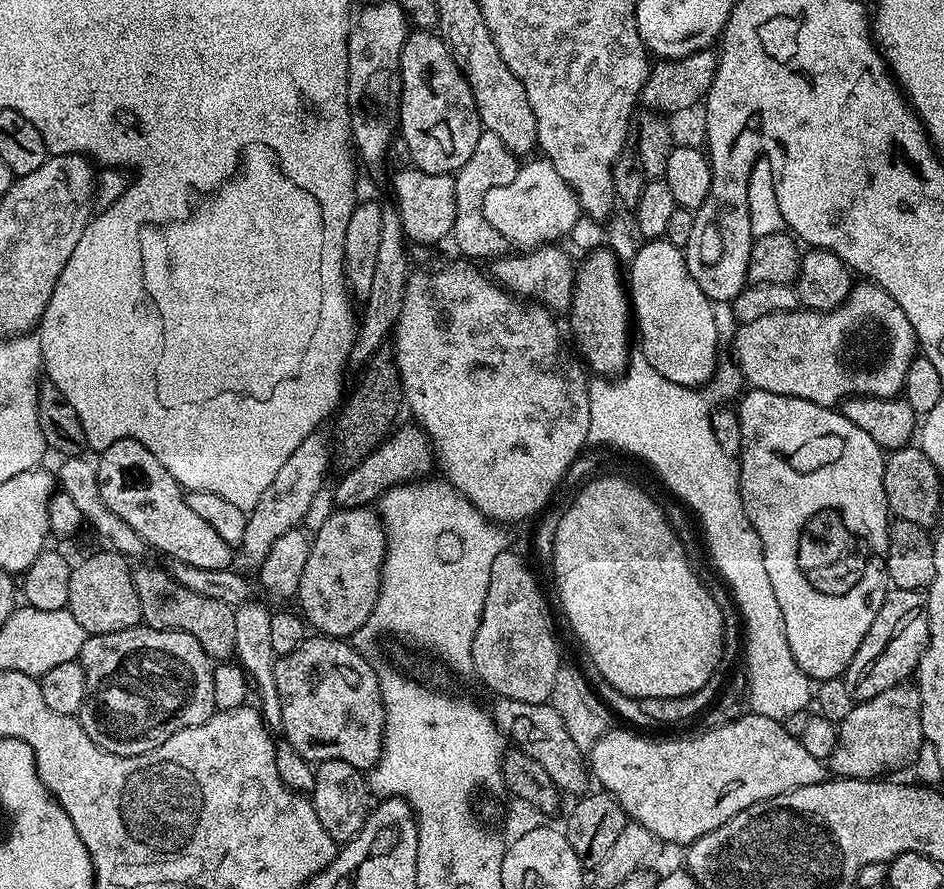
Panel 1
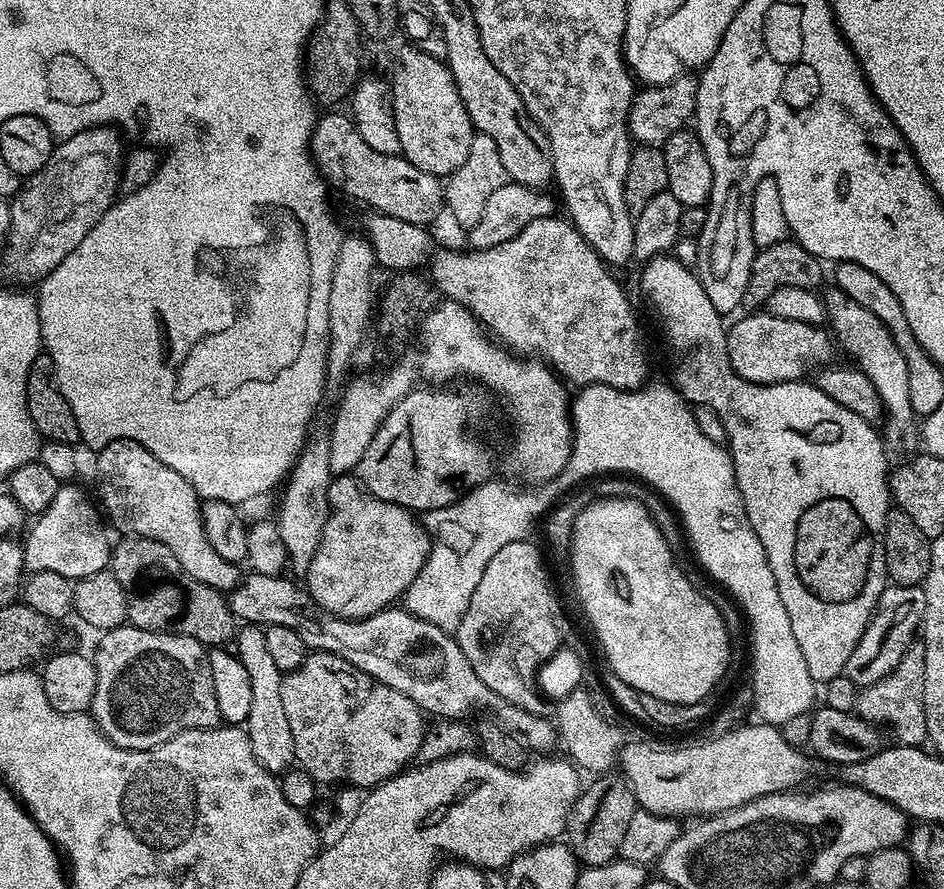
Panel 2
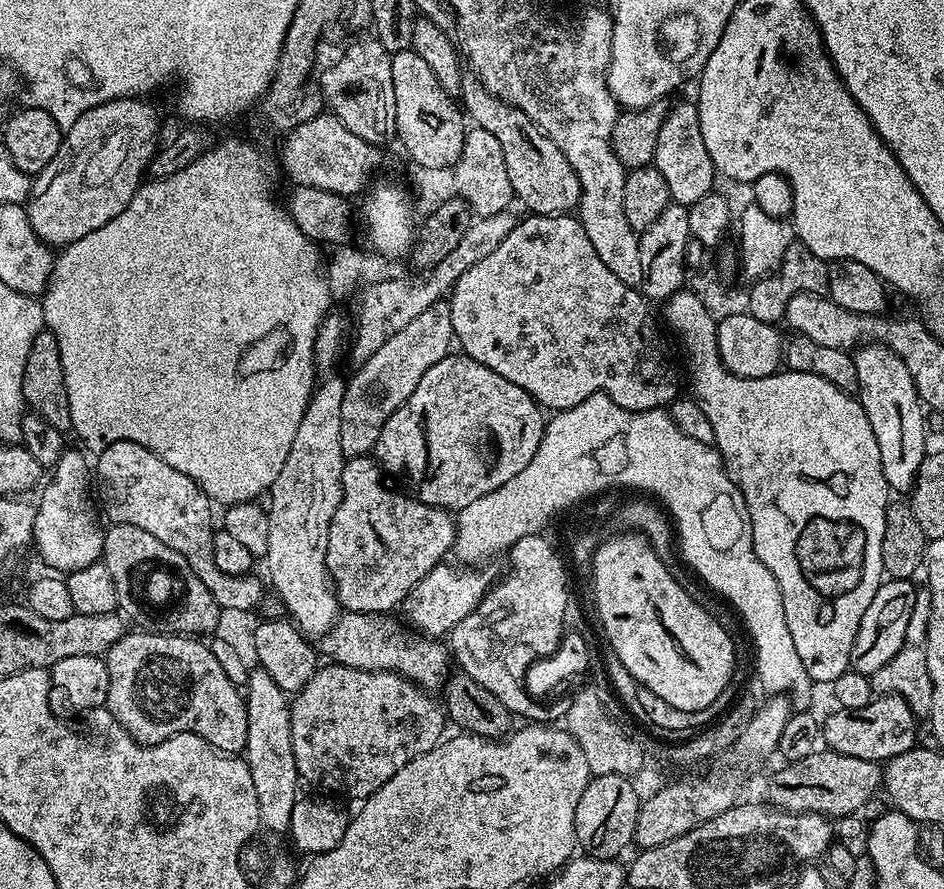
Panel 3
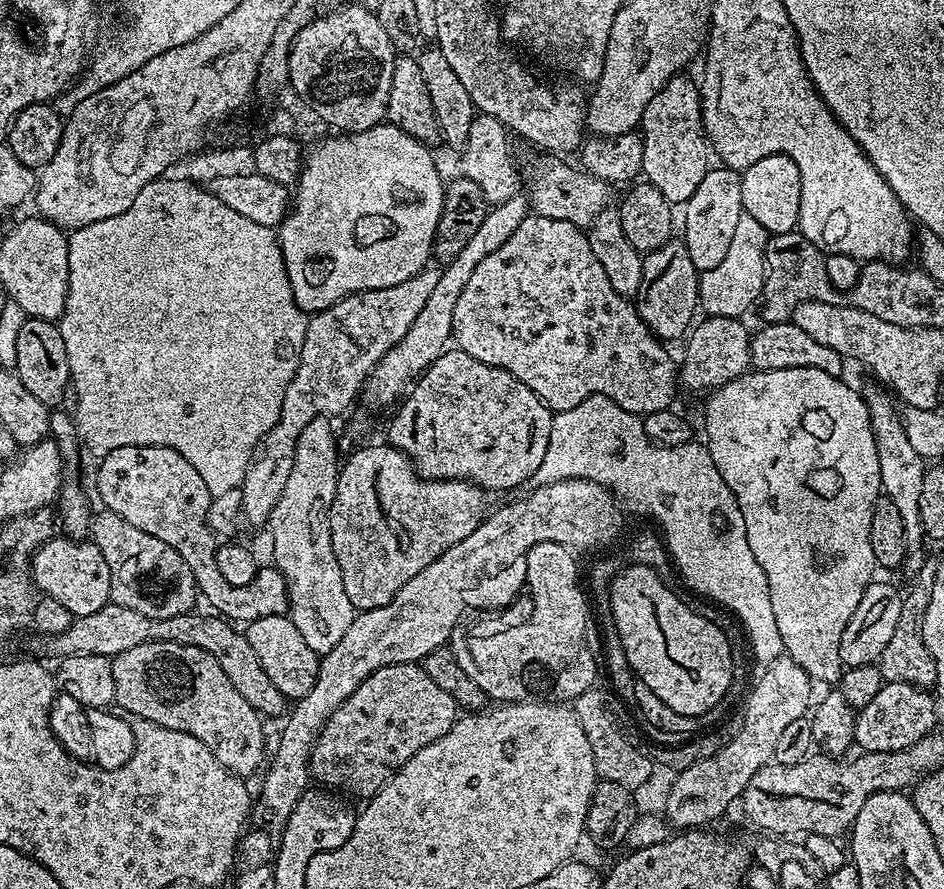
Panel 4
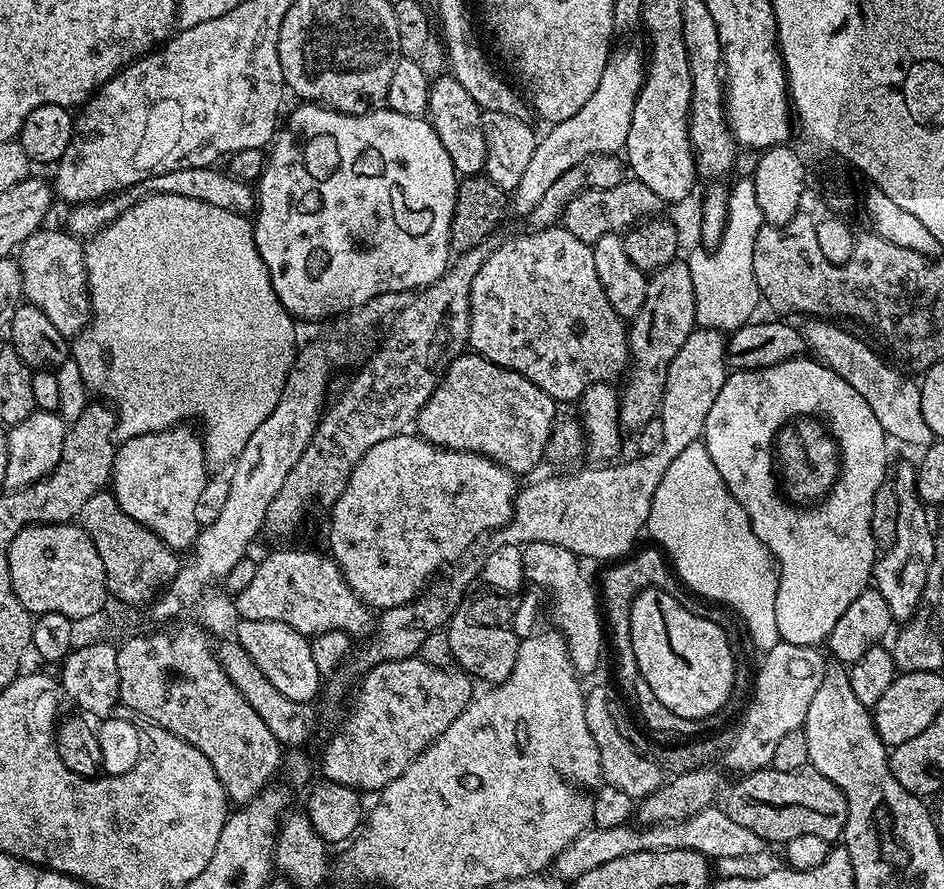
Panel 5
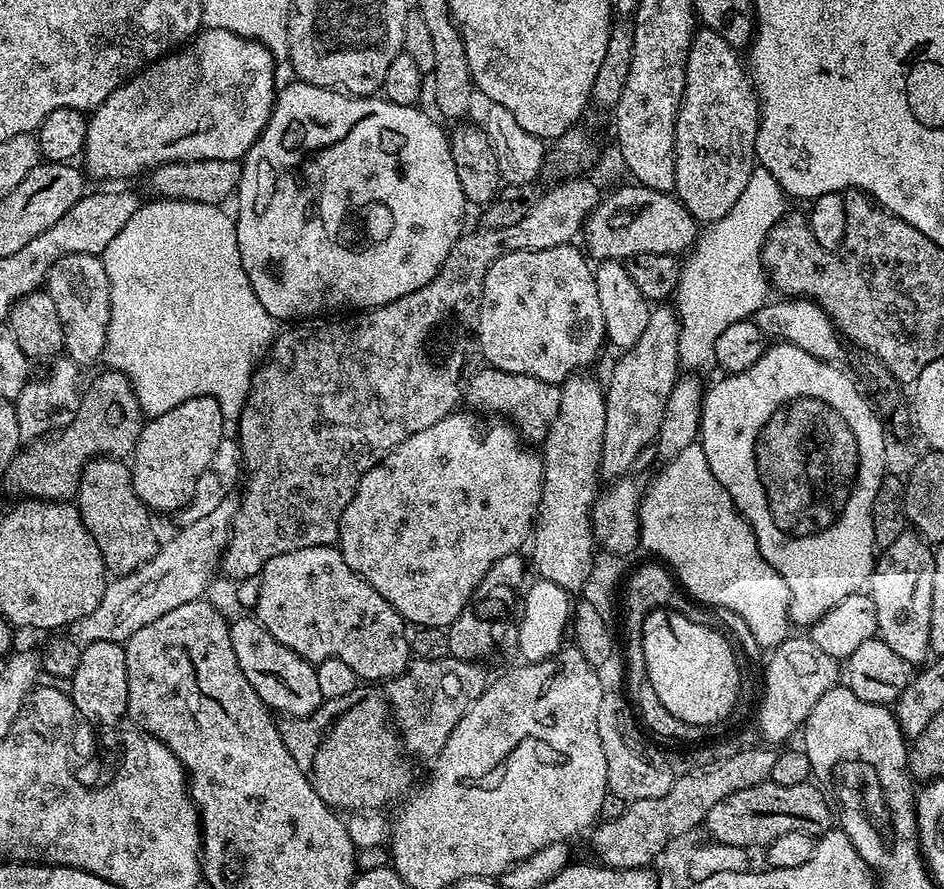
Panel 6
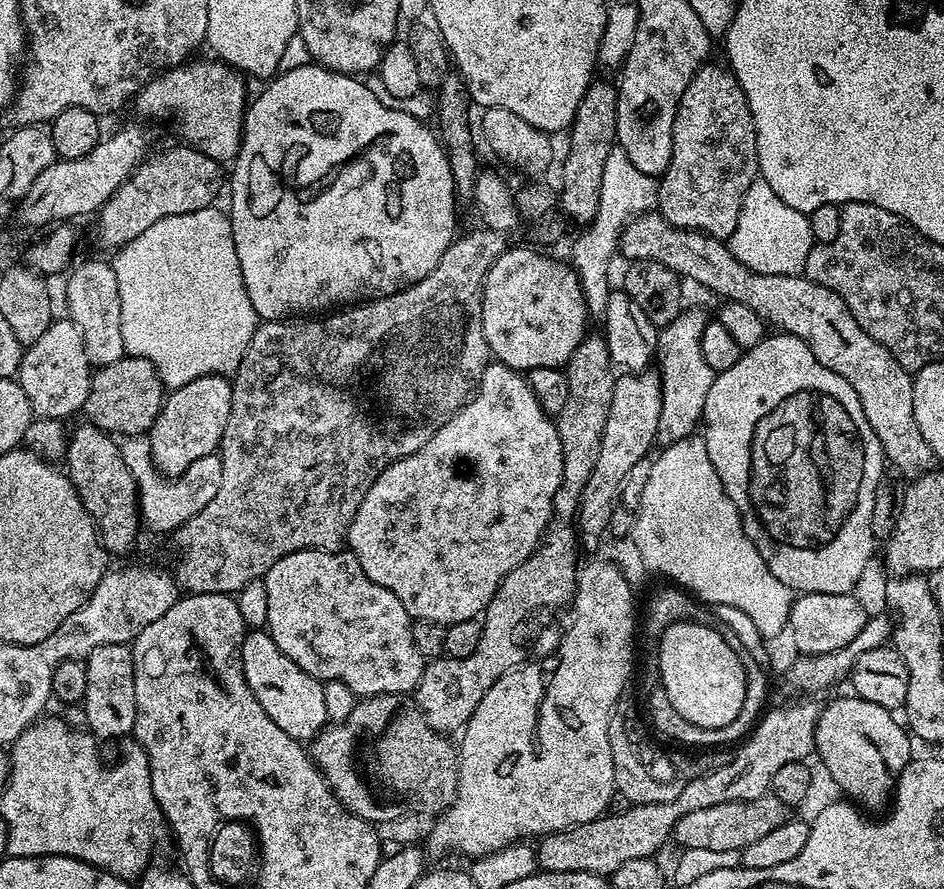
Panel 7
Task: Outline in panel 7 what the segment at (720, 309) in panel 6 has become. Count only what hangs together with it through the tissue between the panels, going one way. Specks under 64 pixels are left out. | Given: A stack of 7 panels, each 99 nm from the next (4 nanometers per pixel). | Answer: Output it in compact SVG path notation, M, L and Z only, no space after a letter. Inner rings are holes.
M757 178L746 190L738 224L730 237L730 247L734 258L742 266L758 274L799 276L803 273L814 241L808 216L794 210L794 206L786 206L786 202L770 190L770 182ZM681 310L678 318L659 329L656 342L655 359L660 360L658 371L662 382L662 414L658 418L658 434L656 444L671 446L682 438L693 435L697 431L704 415L706 394L710 394L710 386L716 373L706 366L706 358L702 358L702 330L710 322L700 312Z

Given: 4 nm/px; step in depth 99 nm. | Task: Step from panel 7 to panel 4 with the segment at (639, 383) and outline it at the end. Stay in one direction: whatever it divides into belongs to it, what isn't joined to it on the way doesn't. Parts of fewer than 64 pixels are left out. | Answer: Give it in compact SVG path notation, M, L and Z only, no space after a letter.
M673 238L668 240L658 250L647 253L644 256L644 265L642 266L642 286L638 293L638 299L635 301L636 309L640 312L642 322L655 334L657 340L669 342L685 335L693 327L697 319L696 308L701 307L700 303L700 272L696 268L697 257L692 255L683 239Z

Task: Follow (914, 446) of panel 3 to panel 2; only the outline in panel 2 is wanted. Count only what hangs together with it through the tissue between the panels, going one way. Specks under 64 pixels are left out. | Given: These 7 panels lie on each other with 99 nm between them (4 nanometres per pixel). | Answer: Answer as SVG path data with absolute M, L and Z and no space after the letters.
M838 287L829 288L829 292L822 296L824 315L827 323L832 323L835 343L839 347L841 344L857 360L853 361L866 374L866 378L870 378L874 390L878 390L882 398L882 439L893 453L911 453L911 448L918 444L918 417L914 414L914 406L910 406L910 377L906 374L906 358L902 358L902 350L898 350L888 328L882 326L882 322L878 322L878 318L874 318L866 306L858 306L854 298L850 298Z

